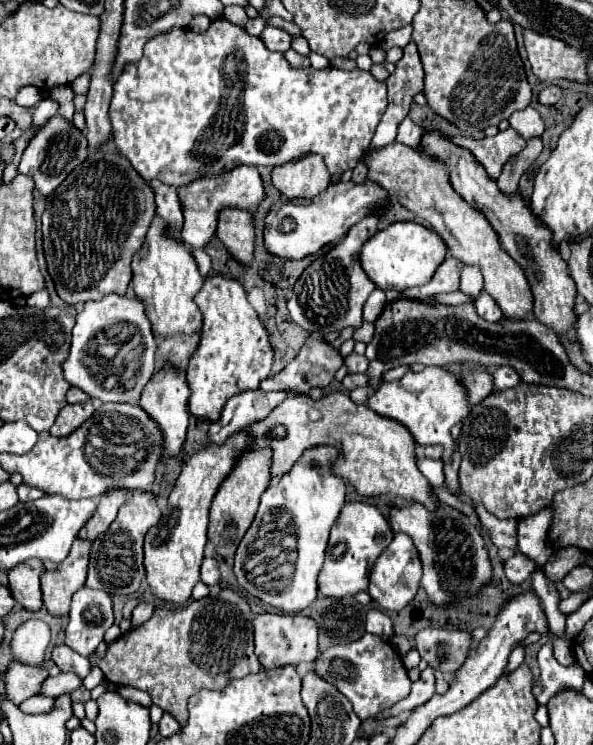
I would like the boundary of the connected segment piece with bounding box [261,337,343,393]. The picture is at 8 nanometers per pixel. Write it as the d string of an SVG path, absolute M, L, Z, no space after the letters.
M309 337L281 373L261 381L261 391L307 393L313 387L327 387L341 365L343 357L331 343L321 337Z

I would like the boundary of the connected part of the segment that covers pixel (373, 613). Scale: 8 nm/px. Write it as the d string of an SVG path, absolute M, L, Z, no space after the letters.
M371 609L371 611L367 613L365 629L367 629L369 633L373 633L373 635L379 635L379 637L387 639L387 641L391 641L391 637L393 637L391 619L389 619L383 611L379 611L379 609Z

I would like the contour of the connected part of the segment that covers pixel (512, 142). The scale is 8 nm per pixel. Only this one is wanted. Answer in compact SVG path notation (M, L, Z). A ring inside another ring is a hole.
M513 127L501 131L495 137L485 139L471 139L471 137L449 137L449 139L469 149L493 179L499 177L505 161L525 147L525 139Z

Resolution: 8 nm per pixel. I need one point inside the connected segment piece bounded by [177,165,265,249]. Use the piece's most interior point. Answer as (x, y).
(241, 187)

